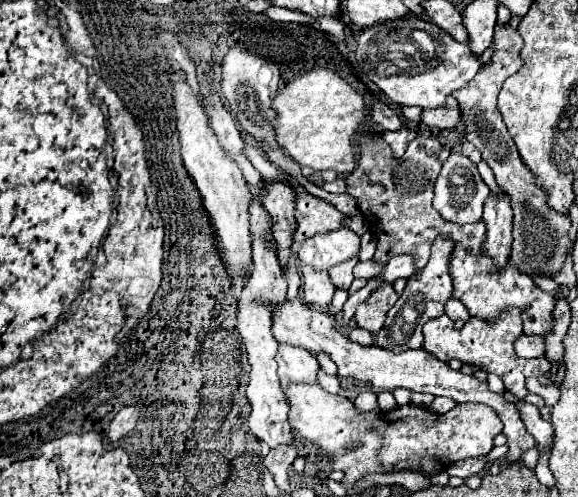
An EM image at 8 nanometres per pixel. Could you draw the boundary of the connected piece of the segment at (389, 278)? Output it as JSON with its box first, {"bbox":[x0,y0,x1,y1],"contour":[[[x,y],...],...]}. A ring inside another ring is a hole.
{"bbox":[379,254,415,282],"contour":[[[399,254],[387,262],[383,272],[379,274],[385,282],[395,282],[397,278],[409,278],[415,272],[415,260],[407,254]]]}

